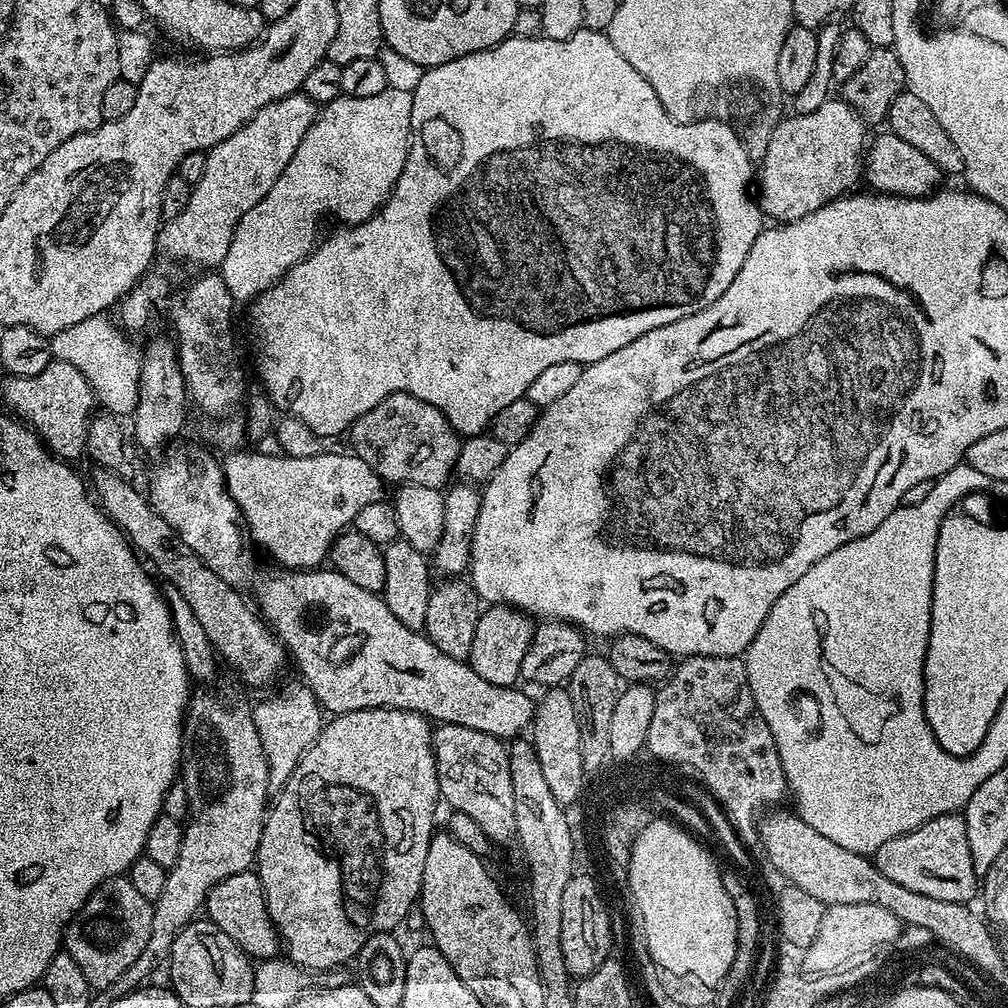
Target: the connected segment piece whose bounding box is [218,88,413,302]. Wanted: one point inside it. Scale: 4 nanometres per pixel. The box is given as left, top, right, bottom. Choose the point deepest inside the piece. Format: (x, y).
(348, 163)

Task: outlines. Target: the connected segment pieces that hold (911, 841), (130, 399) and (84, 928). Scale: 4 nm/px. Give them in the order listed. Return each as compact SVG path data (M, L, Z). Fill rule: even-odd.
M951 812L934 818L890 842L882 842L874 854L874 863L886 878L894 882L948 882L950 898L968 904L978 896L978 877L970 858L970 842L966 838L963 815Z
M95 319L87 320L76 326L76 332L62 330L51 337L60 344L60 355L55 359L70 362L90 382L101 409L115 412L124 418L135 413L140 393L140 361L142 352L127 340L125 329L115 323L104 328L104 340L100 340L100 328Z
M127 875L114 876L102 882L88 895L88 900L64 929L63 951L78 962L88 983L99 990L110 986L114 978L138 959L150 938L153 901L142 898L130 883Z

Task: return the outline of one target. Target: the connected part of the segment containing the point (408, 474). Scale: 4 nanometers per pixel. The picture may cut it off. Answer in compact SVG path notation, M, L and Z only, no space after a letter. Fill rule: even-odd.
M405 392L390 394L374 410L366 410L362 418L352 423L351 436L351 451L374 469L381 481L389 480L392 486L417 484L438 489L453 479L462 443L443 412Z

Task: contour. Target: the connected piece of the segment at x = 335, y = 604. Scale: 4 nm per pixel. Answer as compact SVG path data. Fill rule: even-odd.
M188 444L184 448L184 452L177 446L167 449L168 457L157 466L152 472L152 481L146 488L146 495L149 502L152 503L153 510L162 518L166 518L166 522L170 522L170 526L178 534L178 538L182 538L182 542L186 542L186 546L190 546L190 550L194 550L194 554L198 554L198 558L202 558L202 562L206 566L210 566L210 570L214 570L214 574L218 574L218 578L222 578L230 585L241 590L247 589L247 584L252 584L256 580L256 600L255 607L258 609L259 615L263 617L269 628L276 633L281 644L284 645L287 655L296 659L296 664L300 667L303 683L308 685L308 689L314 694L314 698L319 702L321 709L328 714L339 714L342 712L353 712L354 710L366 710L367 708L397 708L398 710L410 710L417 712L420 716L428 717L429 721L439 722L440 724L457 724L458 726L470 726L470 730L482 730L491 736L498 736L501 740L508 742L513 738L519 737L520 732L531 725L536 715L536 704L524 692L519 692L519 687L513 686L494 686L494 682L486 682L486 678L481 678L479 674L472 669L471 664L459 660L458 658L450 658L450 654L442 654L442 650L438 650L438 646L434 646L434 642L430 642L423 632L415 632L406 626L402 626L402 622L398 622L398 618L394 618L394 614L390 614L390 606L386 606L383 595L371 592L370 590L362 590L362 586L358 586L355 582L350 582L350 578L342 578L342 574L338 574L331 567L321 566L315 570L289 570L279 566L268 566L272 568L260 568L256 572L256 556L254 545L249 537L247 527L240 507L234 502L234 498L224 487L224 469L219 459L215 460L210 453L204 448L199 448L196 444Z

